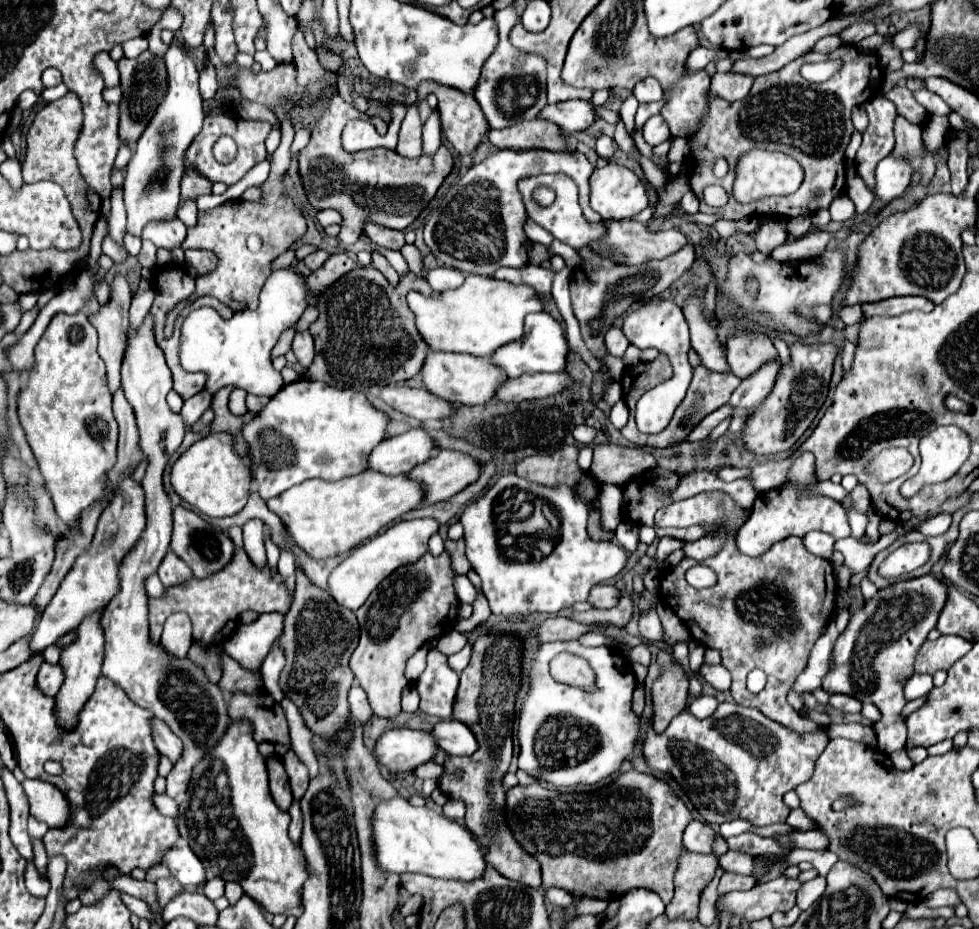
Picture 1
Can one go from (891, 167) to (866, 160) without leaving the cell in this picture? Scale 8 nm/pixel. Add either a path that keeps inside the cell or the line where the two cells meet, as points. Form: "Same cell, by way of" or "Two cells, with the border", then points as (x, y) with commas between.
Two cells, with the border (871, 190), (875, 185), (875, 168), (877, 167), (877, 164), (881, 160), (883, 160), (883, 158), (886, 158), (888, 156)

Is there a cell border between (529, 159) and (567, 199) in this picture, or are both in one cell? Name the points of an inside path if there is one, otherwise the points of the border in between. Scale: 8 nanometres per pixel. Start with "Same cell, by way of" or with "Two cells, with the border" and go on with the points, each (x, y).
Two cells, with the border (519, 189), (518, 183), (525, 178), (539, 176), (539, 174), (566, 174), (577, 185), (578, 201), (583, 216), (587, 219)

